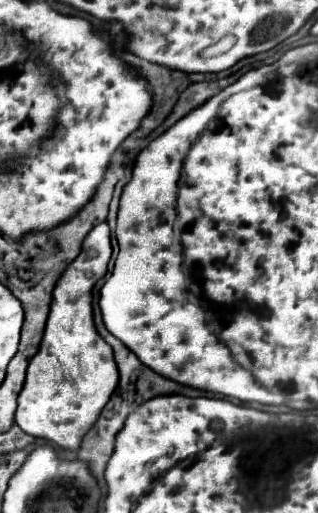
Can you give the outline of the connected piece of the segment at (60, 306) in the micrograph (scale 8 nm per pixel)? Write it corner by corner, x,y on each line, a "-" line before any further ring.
104,221
86,235
82,253
56,283
40,349
28,365
26,381
18,395
16,425
24,433
46,439
62,451
76,451
80,447
82,437
94,425
118,385
114,353
94,329
92,319
92,289
106,275
110,253
110,231

